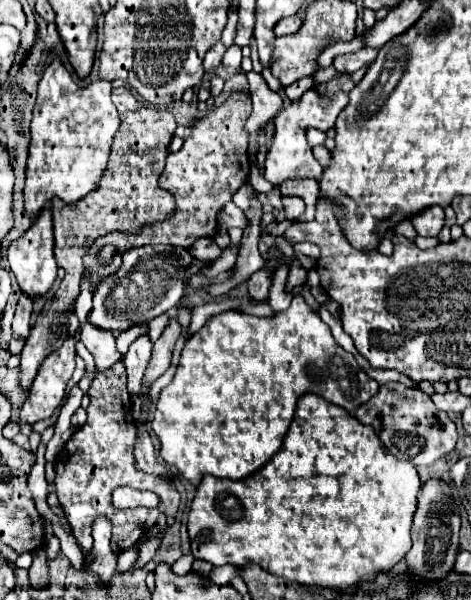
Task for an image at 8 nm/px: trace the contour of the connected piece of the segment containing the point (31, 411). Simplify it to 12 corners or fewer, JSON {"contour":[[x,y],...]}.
{"contour":[[75,335],[49,353],[21,407],[23,421],[49,419],[75,369]]}

